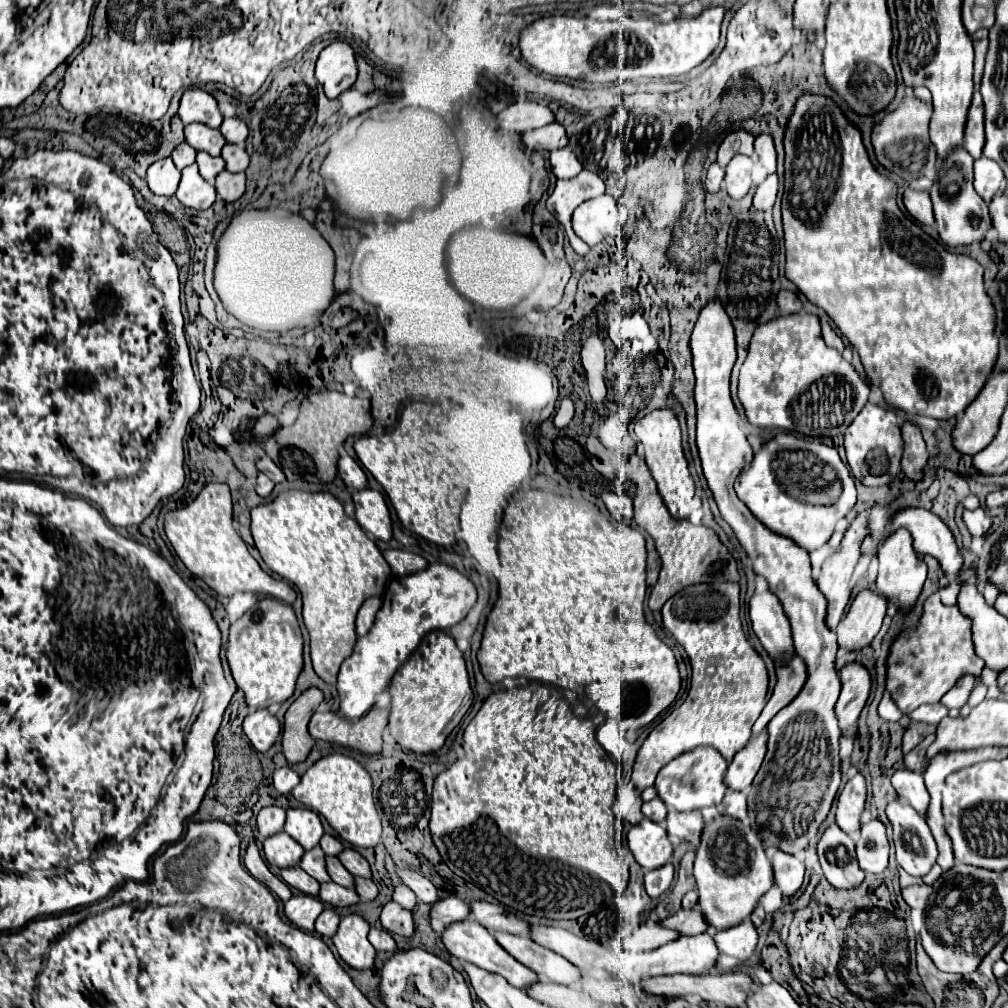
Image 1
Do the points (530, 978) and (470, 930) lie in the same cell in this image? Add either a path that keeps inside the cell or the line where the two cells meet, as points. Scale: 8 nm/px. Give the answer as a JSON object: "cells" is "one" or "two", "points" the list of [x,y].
{"cells":"one","points":[[499,954]]}

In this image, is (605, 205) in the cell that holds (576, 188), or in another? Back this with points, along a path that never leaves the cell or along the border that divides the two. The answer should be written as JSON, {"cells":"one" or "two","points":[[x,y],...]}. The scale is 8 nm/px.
{"cells":"two","points":[[590,246],[574,232],[572,216],[574,210],[582,202],[587,202],[592,198],[606,194]]}

